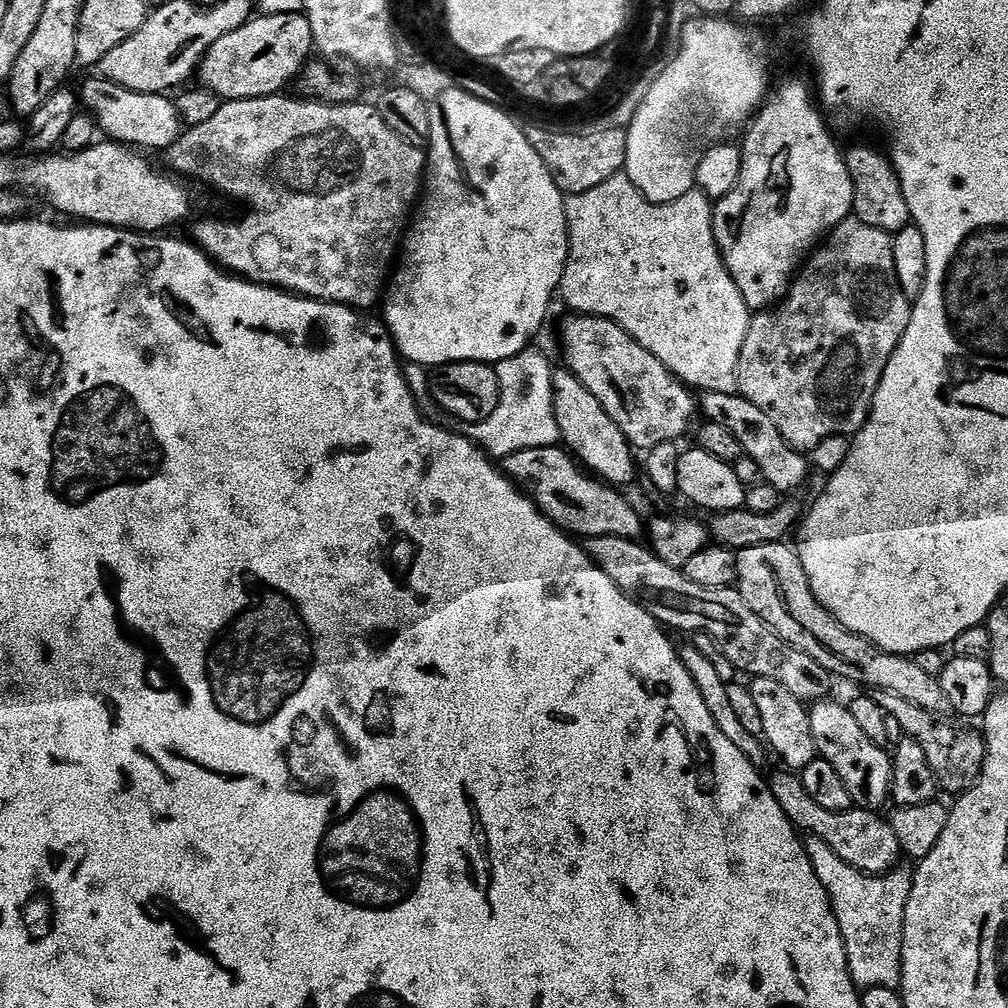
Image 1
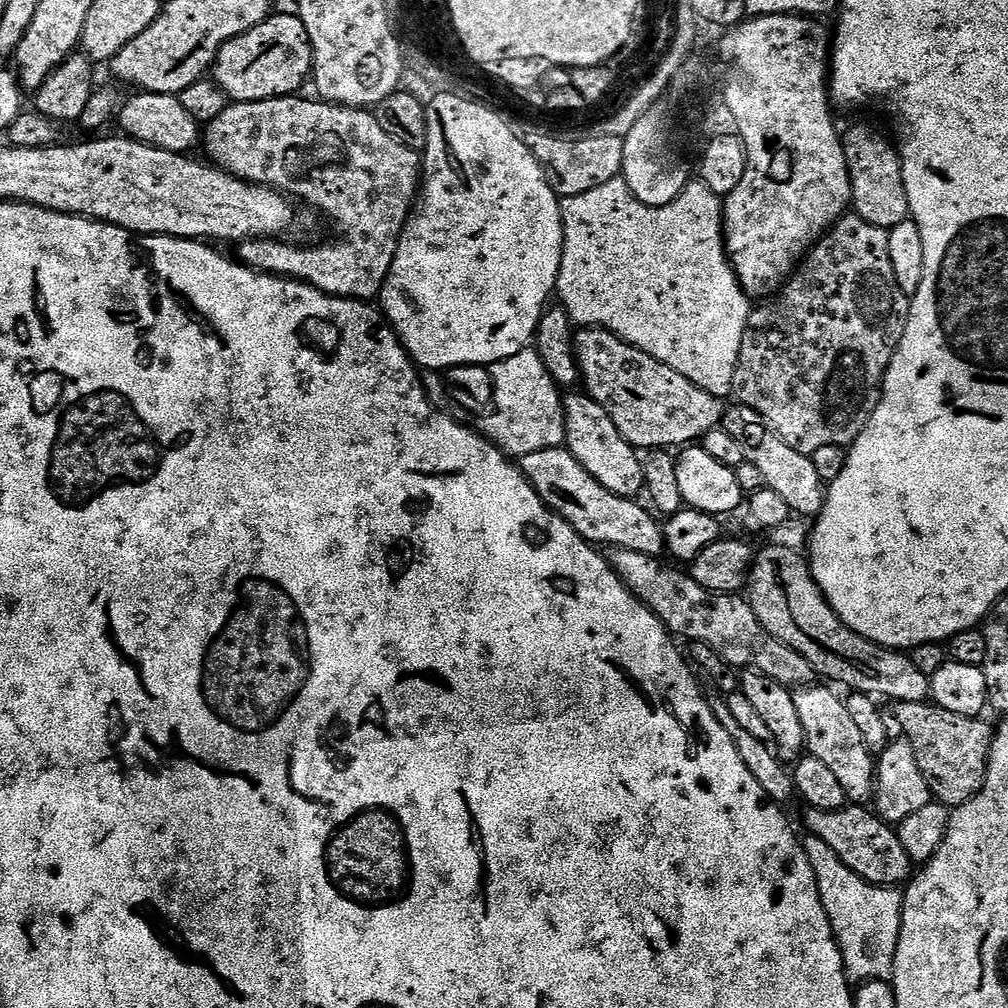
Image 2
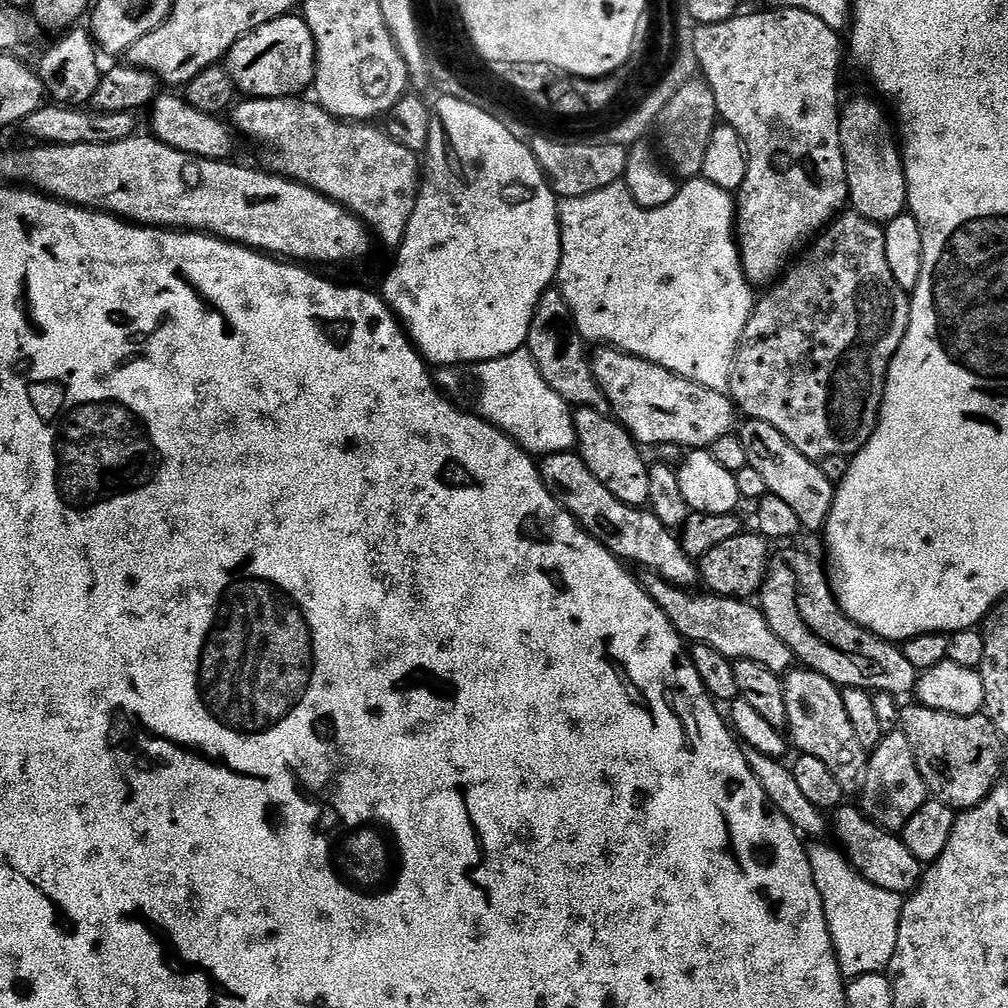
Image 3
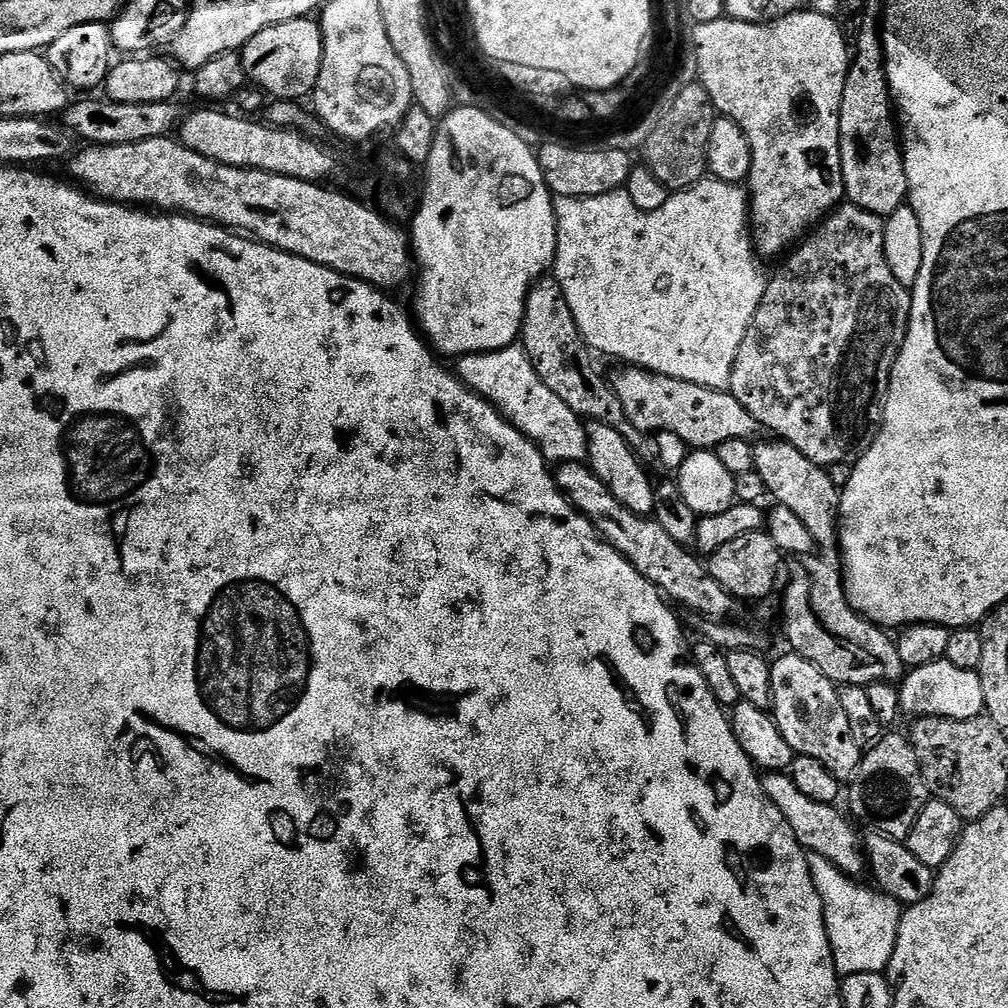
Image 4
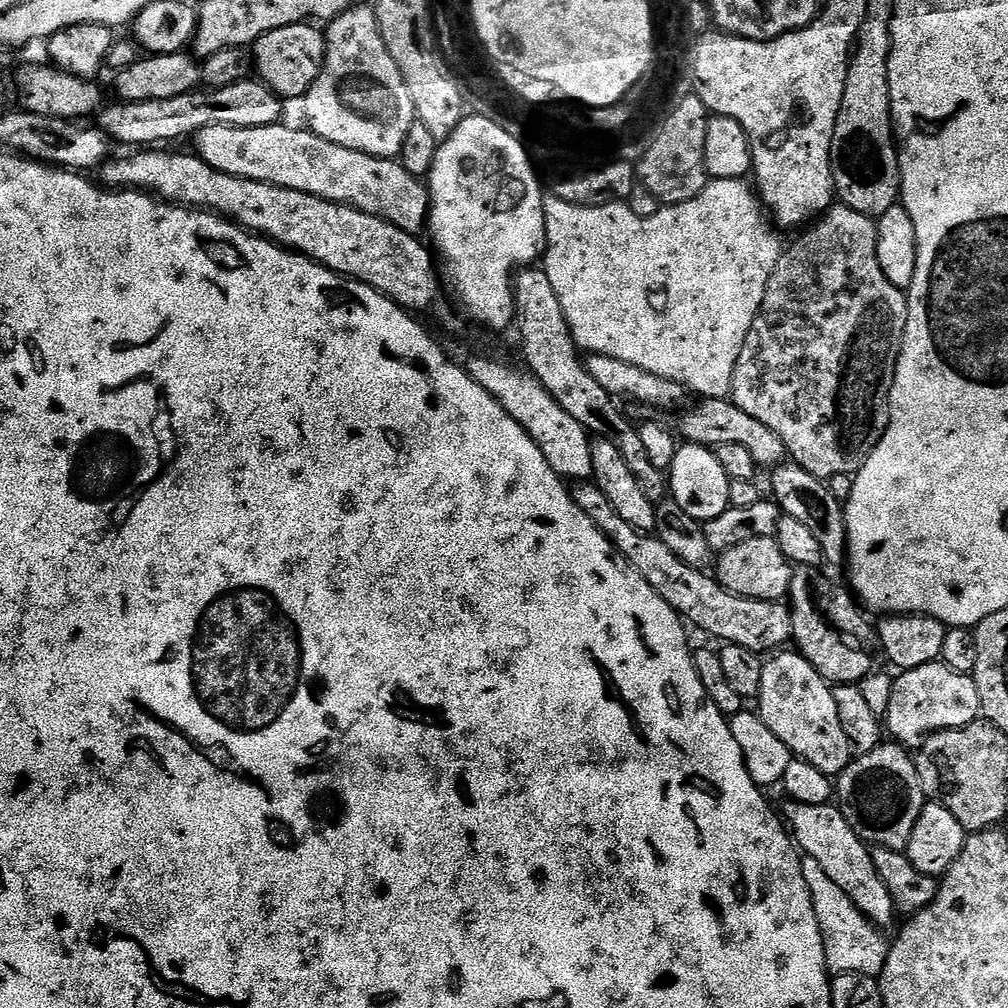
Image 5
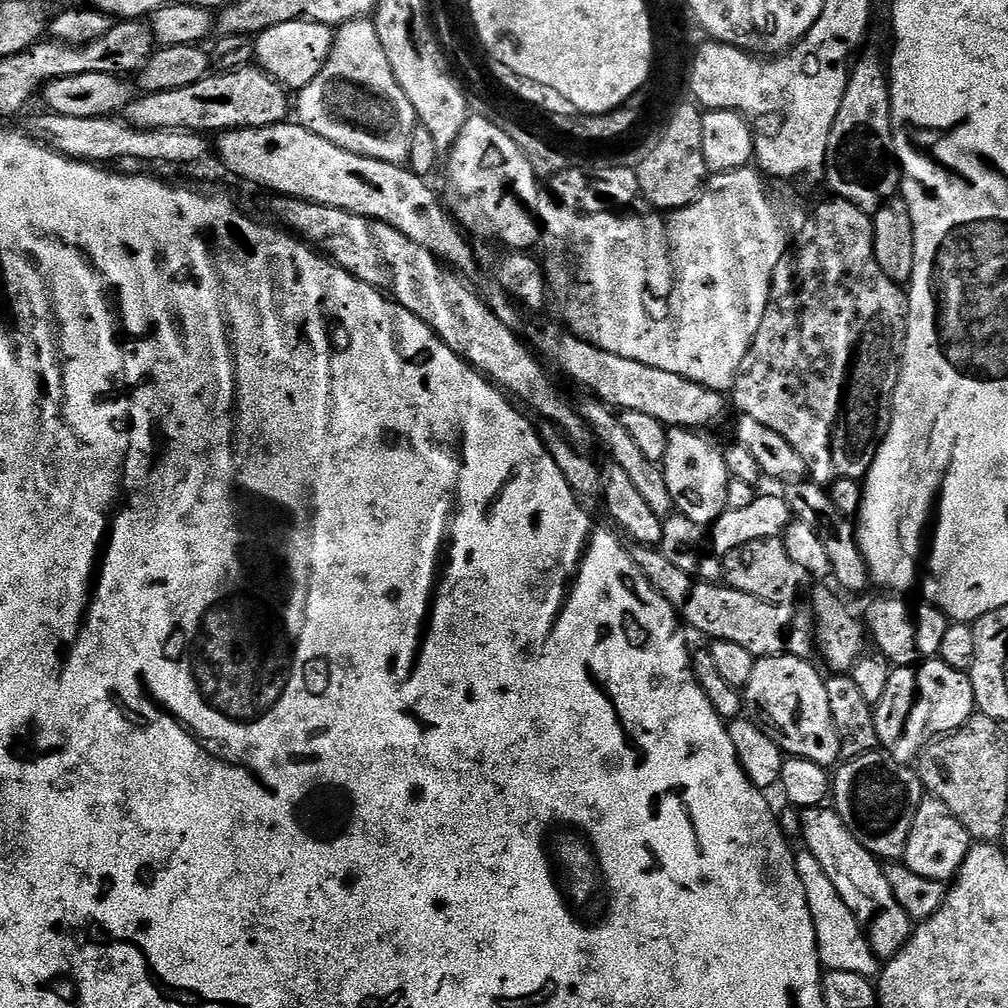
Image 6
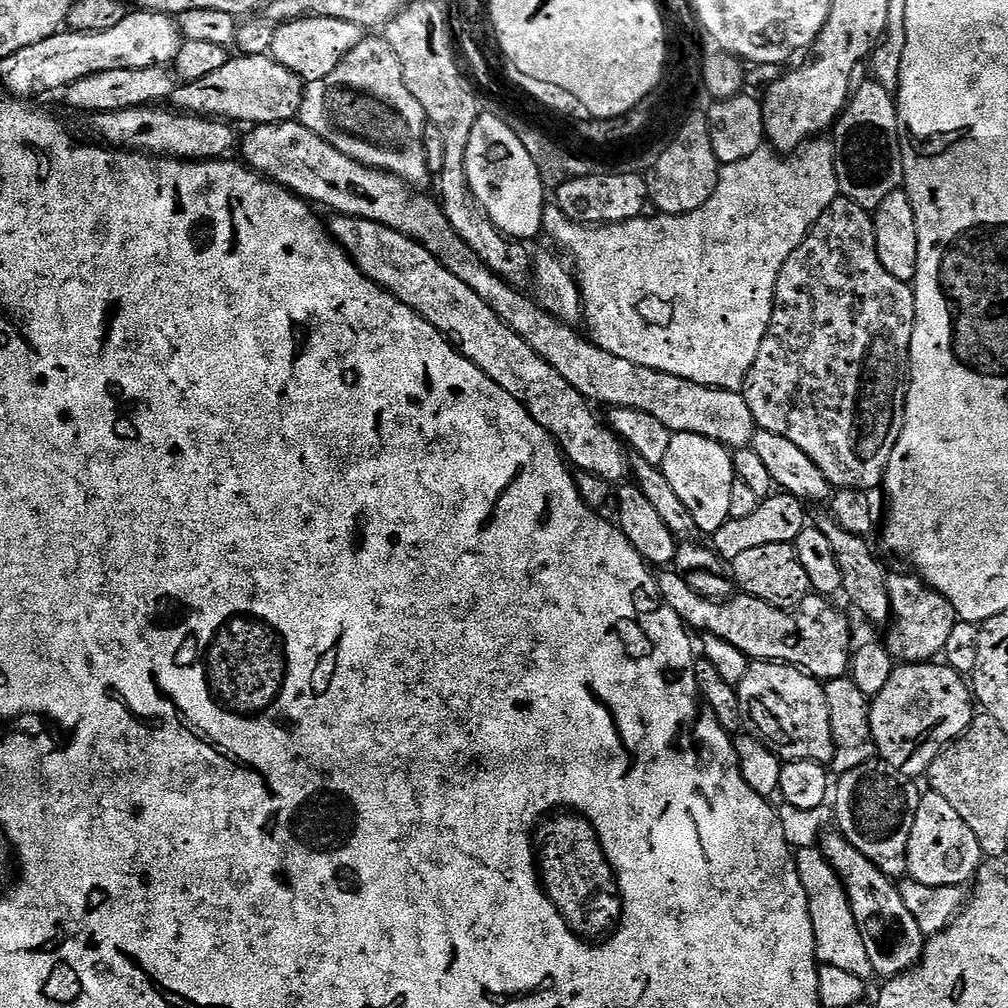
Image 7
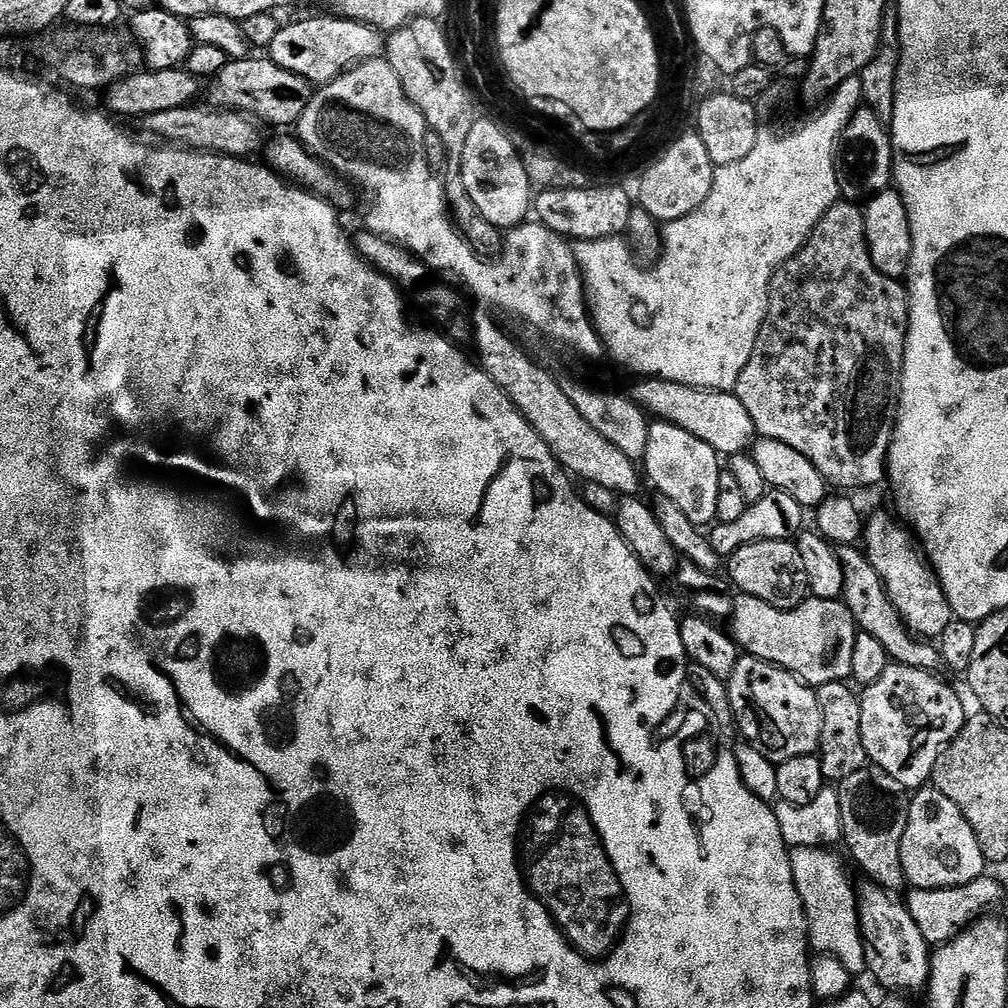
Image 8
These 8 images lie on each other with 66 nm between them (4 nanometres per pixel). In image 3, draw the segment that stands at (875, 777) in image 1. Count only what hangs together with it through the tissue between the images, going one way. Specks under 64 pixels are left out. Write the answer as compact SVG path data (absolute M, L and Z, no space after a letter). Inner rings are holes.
M804 666L787 673L782 683L788 715L786 732L792 735L793 742L800 747L803 755L824 762L840 785L846 790L851 789L851 784L853 787L862 776L862 749L854 734L854 726L850 726L841 689L822 674L809 671Z

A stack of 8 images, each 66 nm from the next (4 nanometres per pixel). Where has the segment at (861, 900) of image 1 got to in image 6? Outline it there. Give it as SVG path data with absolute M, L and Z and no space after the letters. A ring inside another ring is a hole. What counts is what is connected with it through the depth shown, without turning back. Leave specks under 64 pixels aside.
M804 850L797 855L796 865L802 878L802 886L806 890L810 914L814 918L821 965L829 972L847 970L850 974L862 974L869 978L879 977L882 971L880 957L869 946L867 935L860 927L858 918L850 914L850 906L846 906L846 902L838 898L838 890L834 890L834 882L826 878L826 870L818 866L818 858Z

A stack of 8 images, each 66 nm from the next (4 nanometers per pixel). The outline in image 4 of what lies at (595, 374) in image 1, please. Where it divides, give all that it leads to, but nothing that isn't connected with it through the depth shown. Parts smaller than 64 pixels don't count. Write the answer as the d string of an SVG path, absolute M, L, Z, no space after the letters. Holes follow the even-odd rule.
M631 366L621 367L616 377L611 377L612 389L616 392L618 402L622 402L622 410L626 418L636 429L645 434L657 432L673 432L686 442L692 450L715 450L718 445L727 440L751 441L752 435L758 432L755 418L744 409L742 402L734 398L731 391L718 388L698 386L692 382L682 382L669 376L659 376L656 372L647 372L644 368Z

